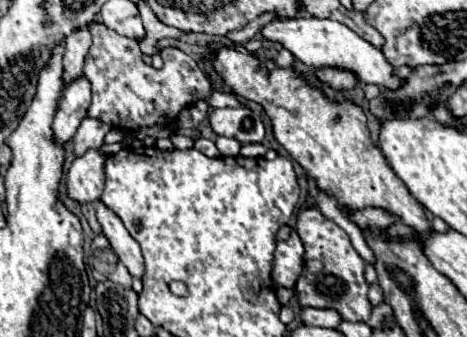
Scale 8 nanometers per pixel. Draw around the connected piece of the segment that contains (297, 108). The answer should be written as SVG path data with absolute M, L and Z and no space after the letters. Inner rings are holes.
M222 47L214 57L214 65L230 91L256 101L266 109L274 125L276 141L302 165L304 171L308 171L320 189L338 199L338 205L352 205L352 209L362 209L364 205L392 209L392 213L402 217L402 221L412 225L418 233L432 229L422 205L396 177L382 151L372 145L366 117L358 105L350 101L330 103L318 89L312 89L302 77L298 77L294 69L278 67L264 73L258 67L256 55L240 53L236 49Z

